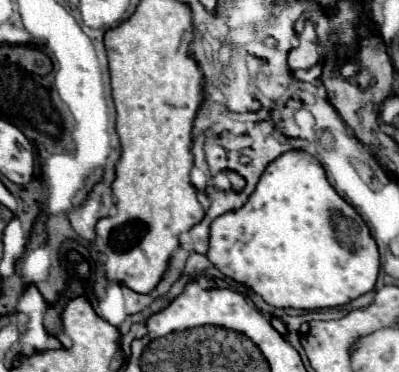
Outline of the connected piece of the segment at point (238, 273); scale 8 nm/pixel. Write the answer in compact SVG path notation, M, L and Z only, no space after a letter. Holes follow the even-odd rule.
M288 151L274 159L266 167L260 183L256 185L248 201L240 209L228 211L212 221L210 247L206 255L216 269L232 277L234 281L248 285L276 309L324 309L346 305L352 299L372 291L380 271L378 245L368 225L364 223L360 213L356 213L356 209L336 193L336 189L334 193L326 193L324 167L306 151ZM314 181L324 181L324 193L316 193L322 189L314 189Z

